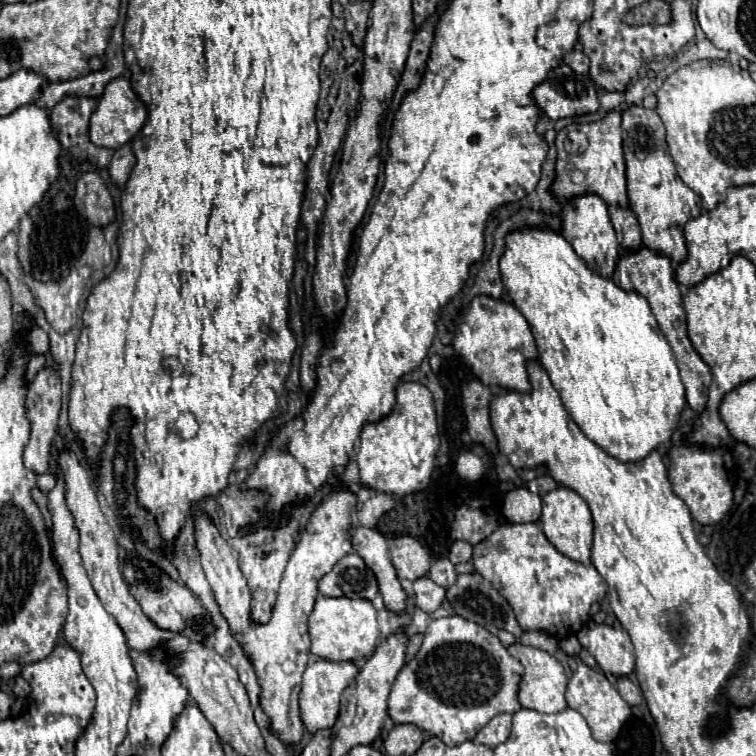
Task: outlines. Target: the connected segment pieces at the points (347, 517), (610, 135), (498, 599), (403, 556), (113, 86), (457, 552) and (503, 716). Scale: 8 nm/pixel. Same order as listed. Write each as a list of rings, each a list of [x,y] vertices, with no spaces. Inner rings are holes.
[[[342,489],[342,491],[330,493],[330,497],[324,499],[322,505],[318,505],[318,509],[314,511],[310,523],[306,525],[302,533],[302,539],[298,541],[288,561],[270,621],[262,625],[250,619],[252,595],[250,595],[246,577],[242,575],[238,567],[238,555],[234,555],[232,547],[220,537],[216,525],[204,511],[198,511],[194,517],[194,539],[196,539],[196,549],[200,551],[200,561],[202,561],[206,579],[214,591],[216,603],[224,619],[230,625],[234,639],[238,639],[238,643],[242,645],[246,657],[250,659],[254,667],[254,673],[258,675],[258,683],[262,689],[260,707],[266,711],[270,719],[270,731],[274,731],[274,735],[278,735],[278,739],[282,739],[282,743],[286,745],[300,743],[304,735],[298,701],[300,701],[300,689],[302,689],[302,673],[306,669],[308,655],[310,655],[310,639],[308,639],[306,623],[318,595],[318,581],[320,577],[332,571],[338,559],[352,553],[350,531],[356,525],[358,525],[358,519],[356,519],[354,493]],[[284,661],[288,661],[288,671],[284,669]]]
[[[612,111],[598,123],[578,125],[578,131],[582,131],[588,137],[588,149],[580,155],[568,155],[562,143],[562,137],[556,141],[558,149],[558,161],[556,161],[556,181],[552,185],[552,193],[556,197],[572,197],[572,195],[584,195],[584,193],[596,193],[600,195],[608,205],[628,205],[626,195],[626,161],[622,151],[622,129],[620,129],[620,113]],[[574,173],[580,173],[580,177],[572,177]]]
[[[478,573],[458,575],[458,581],[452,587],[448,587],[446,599],[450,601],[450,605],[454,605],[454,611],[460,617],[476,621],[476,623],[480,623],[480,625],[484,625],[484,627],[488,627],[492,631],[494,629],[506,629],[506,631],[510,631],[516,637],[516,641],[520,641],[524,631],[518,625],[510,603],[506,603],[506,597],[498,589],[494,589],[486,579],[482,579],[482,575],[478,575]]]
[[[410,535],[394,537],[388,543],[390,549],[390,561],[396,567],[398,579],[416,581],[420,577],[426,577],[432,565],[430,553]]]
[[[116,77],[106,85],[102,97],[98,99],[98,107],[90,117],[90,139],[98,147],[118,149],[124,143],[134,139],[134,135],[142,129],[146,119],[148,119],[146,103],[138,99],[138,95],[134,93],[134,89],[126,77]]]
[[[454,541],[454,545],[450,547],[450,561],[458,565],[458,563],[468,563],[470,559],[472,559],[472,545],[466,541]]]
[[[500,713],[476,733],[474,743],[482,743],[486,747],[496,747],[508,739],[510,731],[512,731],[512,713]]]

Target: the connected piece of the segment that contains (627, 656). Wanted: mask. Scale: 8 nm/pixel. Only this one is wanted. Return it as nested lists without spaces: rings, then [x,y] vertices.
[[[588,621],[578,633],[578,639],[580,645],[592,653],[604,673],[626,677],[634,671],[634,647],[624,629]]]

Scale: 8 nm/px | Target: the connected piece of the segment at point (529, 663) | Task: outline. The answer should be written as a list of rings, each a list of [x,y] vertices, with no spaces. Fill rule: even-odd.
[[[512,643],[508,647],[508,653],[524,665],[524,675],[520,679],[520,689],[518,689],[518,701],[520,701],[522,707],[534,709],[534,711],[540,711],[540,713],[558,713],[558,711],[566,709],[564,693],[566,693],[568,679],[564,675],[562,665],[556,661],[556,657],[548,655],[542,649],[526,647],[522,643]]]

